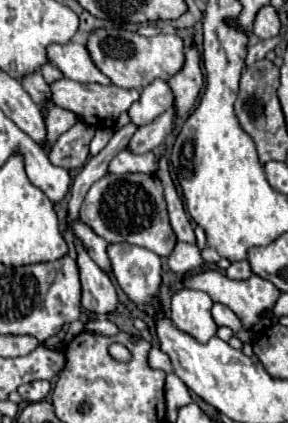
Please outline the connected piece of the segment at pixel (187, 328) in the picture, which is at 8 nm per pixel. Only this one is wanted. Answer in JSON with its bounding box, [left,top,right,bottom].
[172,289,216,343]

